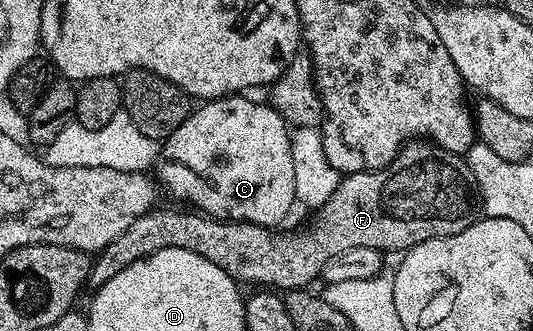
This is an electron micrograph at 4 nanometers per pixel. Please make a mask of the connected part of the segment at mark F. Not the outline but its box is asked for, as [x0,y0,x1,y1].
[86,139,476,291]

